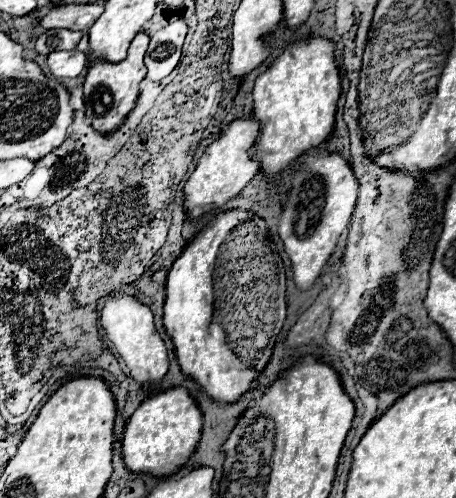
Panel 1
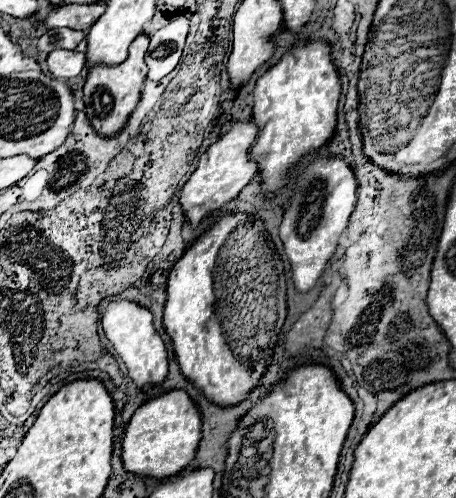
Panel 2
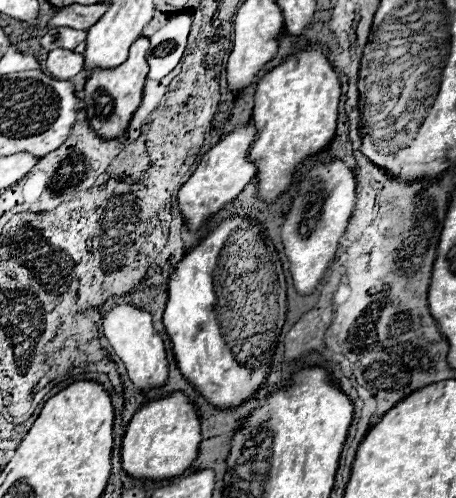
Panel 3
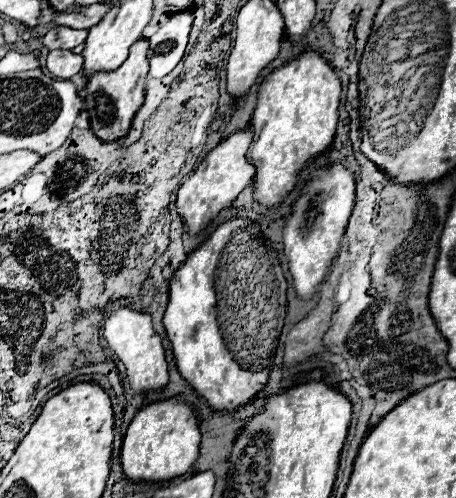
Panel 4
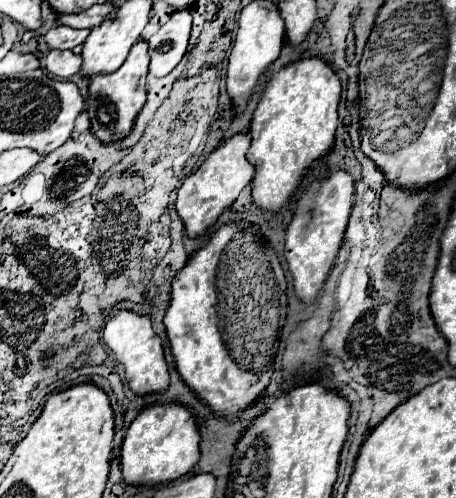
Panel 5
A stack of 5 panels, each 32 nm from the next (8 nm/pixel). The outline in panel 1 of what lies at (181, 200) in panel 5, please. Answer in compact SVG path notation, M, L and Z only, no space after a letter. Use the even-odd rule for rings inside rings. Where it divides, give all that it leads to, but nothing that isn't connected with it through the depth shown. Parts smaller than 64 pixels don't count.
M236 118L228 124L228 128L214 140L198 160L196 170L184 186L184 208L192 220L198 220L202 214L226 204L230 198L242 192L242 188L258 174L260 162L252 160L250 148L256 142L260 124L252 118Z

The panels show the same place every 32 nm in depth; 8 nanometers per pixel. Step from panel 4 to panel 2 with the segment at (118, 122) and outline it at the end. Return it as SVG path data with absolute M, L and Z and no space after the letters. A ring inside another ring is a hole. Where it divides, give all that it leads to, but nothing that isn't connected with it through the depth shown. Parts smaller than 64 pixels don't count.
M140 34L128 50L128 58L118 64L118 66L92 66L84 84L84 104L86 104L86 116L92 124L92 128L102 134L102 136L112 136L116 132L122 130L122 126L126 124L126 118L130 116L130 112L136 108L138 100L140 100L140 86L146 78L148 66L144 62L148 50L148 36Z

